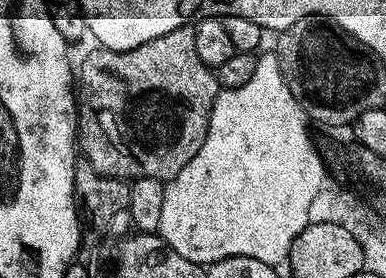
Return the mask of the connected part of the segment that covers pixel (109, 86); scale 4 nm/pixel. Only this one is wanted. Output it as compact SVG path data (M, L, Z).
M182 25L129 51L95 47L80 65L78 62L77 145L96 171L124 179L156 177L166 183L201 151L220 87L218 76L197 56L194 35L191 25Z

